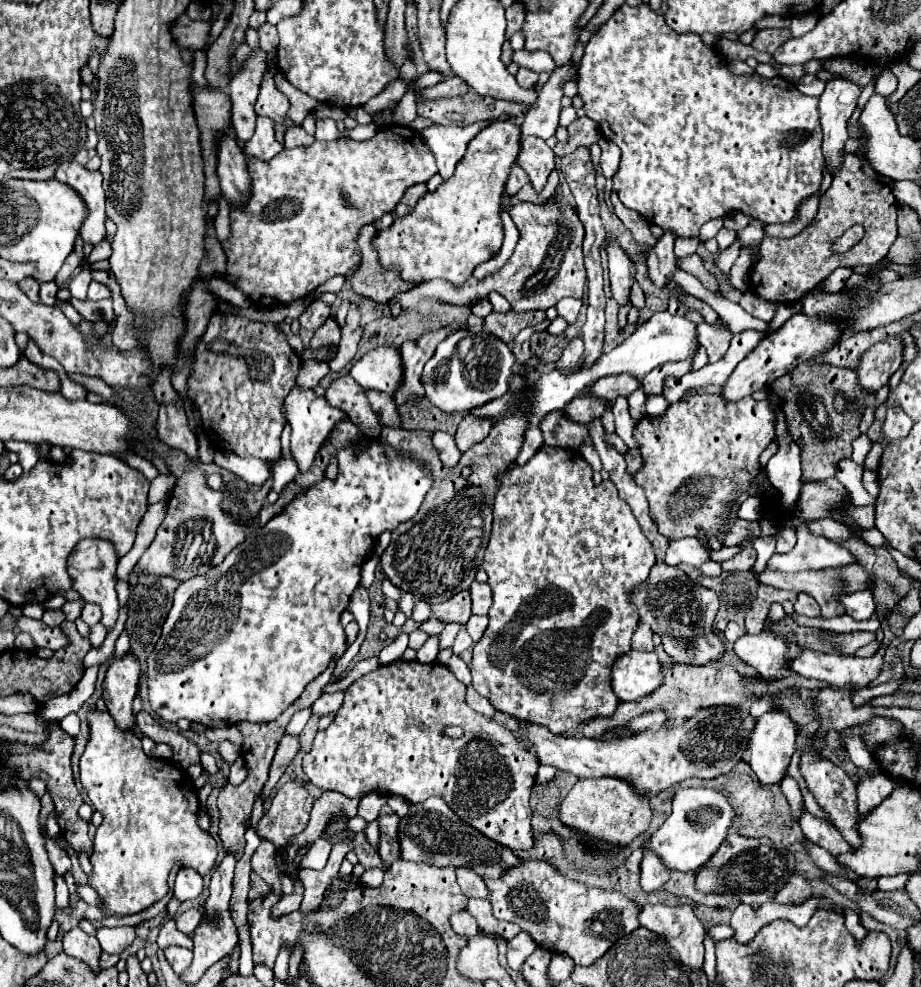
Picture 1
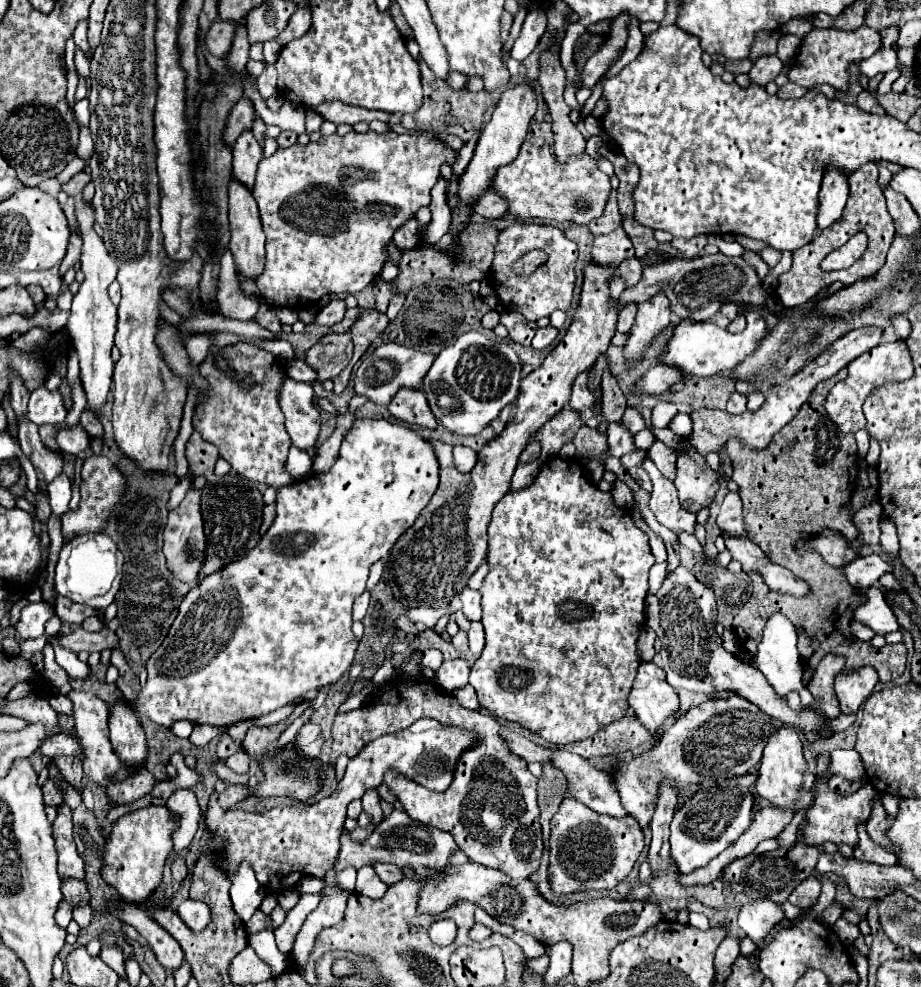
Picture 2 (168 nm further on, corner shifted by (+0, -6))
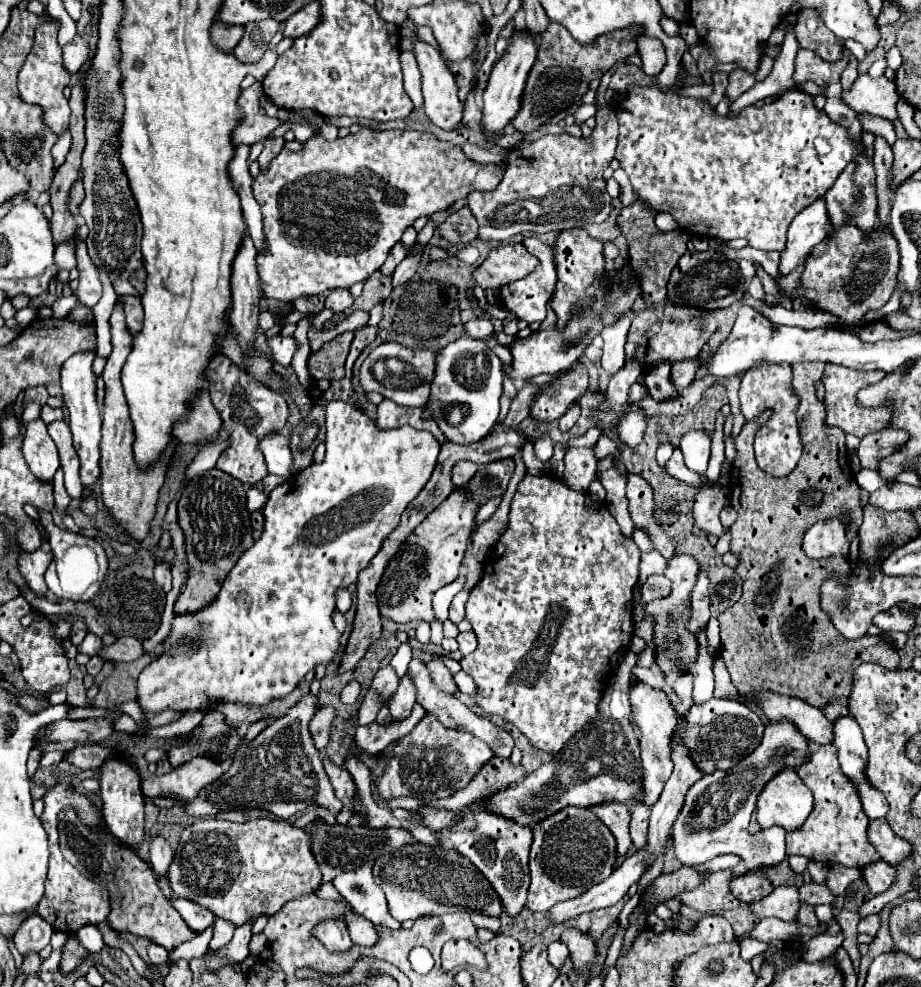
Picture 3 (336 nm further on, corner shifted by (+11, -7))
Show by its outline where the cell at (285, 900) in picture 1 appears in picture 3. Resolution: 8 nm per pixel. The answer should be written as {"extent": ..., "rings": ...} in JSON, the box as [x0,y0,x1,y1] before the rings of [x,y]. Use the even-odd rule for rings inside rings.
{"extent":[209,919,233,949],"rings":[[[217,919],[213,925],[213,939],[209,941],[209,949],[219,949],[223,945],[227,945],[233,937],[233,925],[229,925],[223,919]]]}

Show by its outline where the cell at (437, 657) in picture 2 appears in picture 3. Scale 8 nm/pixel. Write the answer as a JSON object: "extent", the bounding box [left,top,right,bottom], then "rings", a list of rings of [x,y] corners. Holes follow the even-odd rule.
{"extent":[389,675,415,721],"rings":[[[405,675],[399,683],[397,693],[391,697],[389,701],[389,713],[393,717],[393,721],[403,721],[411,715],[411,709],[415,705],[415,689],[411,679]]]}

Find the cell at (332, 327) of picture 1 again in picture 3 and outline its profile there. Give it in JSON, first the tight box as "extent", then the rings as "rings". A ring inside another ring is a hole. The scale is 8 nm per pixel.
{"extent":[309,331,355,379],"rings":[[[347,331],[333,341],[325,343],[317,353],[309,357],[309,371],[315,379],[341,379],[345,375],[345,359],[355,333]]]}

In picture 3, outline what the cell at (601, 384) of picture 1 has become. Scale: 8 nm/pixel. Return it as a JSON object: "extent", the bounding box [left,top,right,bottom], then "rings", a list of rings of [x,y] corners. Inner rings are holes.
{"extent":[671,359,701,391],"rings":[[[691,359],[691,361],[677,361],[671,369],[671,383],[681,391],[685,387],[689,387],[697,373],[701,369],[701,361],[699,359]]]}

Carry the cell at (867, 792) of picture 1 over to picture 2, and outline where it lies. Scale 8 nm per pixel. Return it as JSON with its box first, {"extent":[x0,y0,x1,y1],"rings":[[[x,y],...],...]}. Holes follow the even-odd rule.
{"extent":[866,796,894,850],"rings":[[[876,796],[872,800],[872,816],[866,822],[866,832],[870,834],[872,840],[876,840],[876,844],[880,844],[880,846],[884,846],[888,850],[894,850],[892,844],[890,844],[890,840],[884,836],[884,832],[888,830],[888,826],[892,826],[894,818],[890,818],[888,812],[884,812],[884,806],[880,804],[880,800],[882,800],[882,796]]]}

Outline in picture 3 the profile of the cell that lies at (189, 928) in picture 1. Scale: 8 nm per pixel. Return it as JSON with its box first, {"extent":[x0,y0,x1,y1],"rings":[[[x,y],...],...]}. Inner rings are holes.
{"extent":[173,899,215,933],"rings":[[[175,899],[173,901],[173,907],[179,911],[179,915],[183,917],[183,921],[189,925],[191,931],[195,933],[201,933],[205,931],[207,927],[213,925],[215,921],[215,915],[209,911],[209,909],[203,909],[201,905],[193,903],[193,901],[187,901],[187,899]]]}

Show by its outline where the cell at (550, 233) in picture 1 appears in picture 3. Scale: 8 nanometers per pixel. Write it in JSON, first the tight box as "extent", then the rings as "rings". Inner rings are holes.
{"extent":[499,237,557,323],"rings":[[[527,237],[523,241],[523,245],[527,247],[529,253],[537,255],[539,257],[539,267],[529,273],[527,277],[515,281],[515,283],[509,283],[505,287],[501,287],[501,293],[499,293],[499,301],[503,305],[507,305],[509,311],[513,311],[519,319],[525,319],[527,323],[535,323],[535,321],[543,321],[547,317],[547,303],[555,291],[555,281],[557,281],[557,273],[555,273],[555,263],[553,263],[553,253],[551,253],[551,247],[541,243],[539,239],[535,237]]]}

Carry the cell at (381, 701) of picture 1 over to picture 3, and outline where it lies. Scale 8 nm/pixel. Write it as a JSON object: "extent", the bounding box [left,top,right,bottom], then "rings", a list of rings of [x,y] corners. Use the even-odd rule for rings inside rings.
{"extent":[437,811,533,919],"rings":[[[477,811],[463,817],[455,827],[443,829],[437,835],[439,843],[445,849],[455,849],[461,855],[469,857],[473,865],[485,875],[485,879],[493,885],[493,889],[501,897],[503,913],[507,917],[513,919],[521,913],[529,889],[529,847],[533,841],[533,833],[529,827],[521,827],[509,819],[497,817],[495,813]]]}

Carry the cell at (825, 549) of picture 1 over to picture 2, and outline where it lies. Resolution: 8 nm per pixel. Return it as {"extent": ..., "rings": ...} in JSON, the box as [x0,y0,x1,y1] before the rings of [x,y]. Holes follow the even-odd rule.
{"extent":[840,554,892,588],"rings":[[[872,554],[872,556],[858,556],[852,562],[848,562],[846,566],[840,568],[846,576],[846,580],[854,586],[854,588],[864,588],[864,586],[874,586],[876,580],[884,574],[884,572],[892,572],[892,568],[882,562],[880,556]]]}

